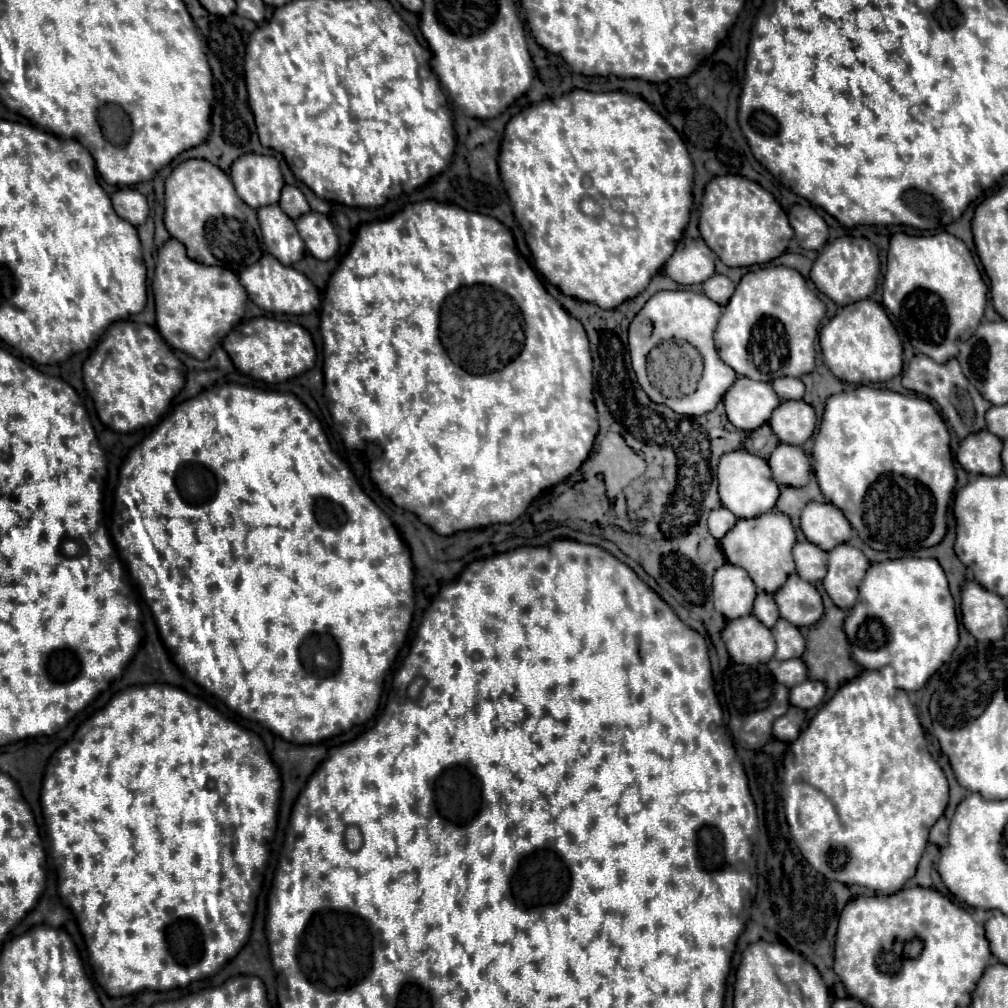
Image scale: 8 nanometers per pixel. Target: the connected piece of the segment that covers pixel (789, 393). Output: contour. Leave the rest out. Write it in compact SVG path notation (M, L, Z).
M784 378L784 380L774 380L772 382L778 398L784 402L784 400L802 400L804 396L804 384L802 380L798 378Z

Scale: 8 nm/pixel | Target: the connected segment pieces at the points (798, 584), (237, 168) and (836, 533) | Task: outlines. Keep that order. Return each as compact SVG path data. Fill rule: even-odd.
M798 574L788 576L786 584L774 594L774 600L780 608L780 616L796 624L796 628L812 626L824 614L822 596L810 582L800 580Z
M240 156L230 168L230 178L238 196L254 210L268 204L278 204L280 200L284 178L278 160L272 156Z
M808 502L800 516L800 528L808 542L824 548L826 552L836 544L848 542L852 536L852 526L846 516L828 502Z

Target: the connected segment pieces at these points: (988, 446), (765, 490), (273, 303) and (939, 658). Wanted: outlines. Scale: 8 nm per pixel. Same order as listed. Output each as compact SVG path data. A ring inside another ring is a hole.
M982 430L960 442L956 458L960 466L970 474L998 476L1002 472L1000 448L1002 440L998 436L992 436L988 430Z
M736 450L720 458L718 494L720 494L722 506L728 508L736 518L752 518L752 516L770 512L776 506L780 490L778 490L776 480L772 480L772 472L764 458L754 456L746 450Z
M264 254L256 264L248 266L244 272L240 272L240 284L244 284L248 298L260 306L262 310L274 312L274 314L308 314L320 306L320 294L316 286L298 270L280 264L274 256Z
M898 558L898 560L886 560L886 562L878 562L878 564L872 564L860 584L860 596L858 596L858 602L856 606L852 608L850 616L846 618L846 636L852 644L852 658L866 670L876 670L876 668L882 668L882 666L892 666L896 670L896 686L904 692L916 692L920 690L936 672L942 664L946 664L950 658L952 658L952 652L954 648L958 646L958 618L956 618L956 606L954 606L954 598L950 594L950 588L948 588L948 580L946 580L946 574L942 570L942 566L938 564L938 560L934 558Z

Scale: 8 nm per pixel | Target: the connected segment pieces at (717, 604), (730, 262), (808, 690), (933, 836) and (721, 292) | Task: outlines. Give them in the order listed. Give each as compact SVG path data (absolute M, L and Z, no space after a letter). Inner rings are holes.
M724 564L716 570L712 580L714 608L728 620L752 614L752 602L756 598L756 588L752 578L744 568L734 564Z
M734 174L716 176L706 184L698 226L706 244L726 266L766 264L784 254L794 236L786 212L774 196L760 184Z
M806 680L804 684L798 684L790 690L790 704L798 706L802 710L816 708L824 698L826 686L820 680Z
M940 818L934 828L930 830L930 842L944 848L948 844L948 820L946 818Z
M714 274L712 278L708 278L708 280L702 284L702 288L704 288L704 294L706 294L710 300L714 300L716 304L720 304L720 306L724 306L724 304L730 300L732 292L736 290L734 282L732 282L730 278L722 276L722 274Z

